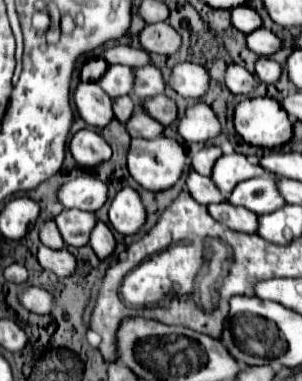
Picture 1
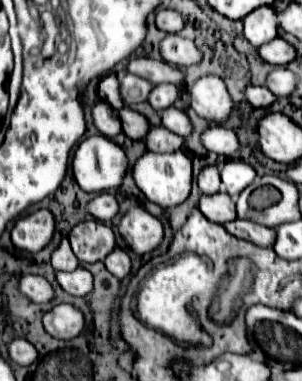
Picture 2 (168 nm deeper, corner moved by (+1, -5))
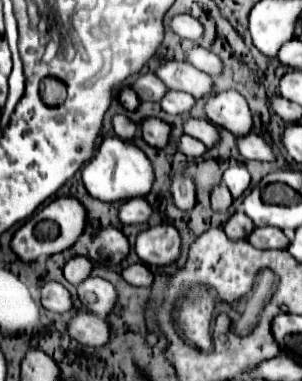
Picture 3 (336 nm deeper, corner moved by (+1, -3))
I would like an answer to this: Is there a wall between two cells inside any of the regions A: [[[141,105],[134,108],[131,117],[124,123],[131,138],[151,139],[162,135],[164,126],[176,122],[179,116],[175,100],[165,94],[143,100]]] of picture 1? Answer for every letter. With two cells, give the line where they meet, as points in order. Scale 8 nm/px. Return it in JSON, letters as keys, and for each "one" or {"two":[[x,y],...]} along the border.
{"A":{"two":[[140,107],[148,115],[164,125]]}}

